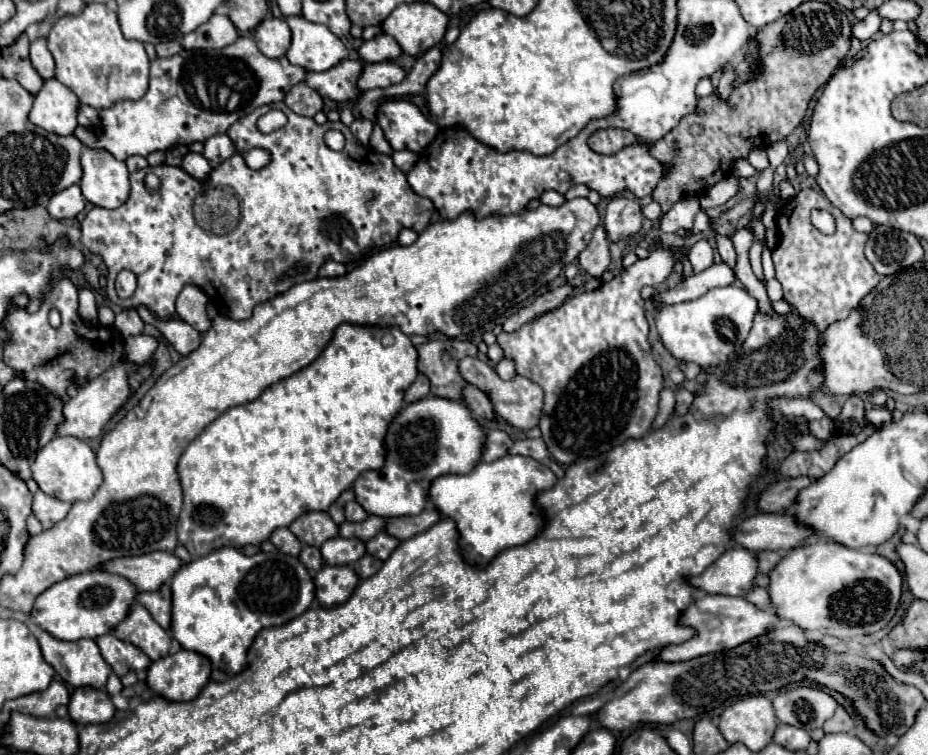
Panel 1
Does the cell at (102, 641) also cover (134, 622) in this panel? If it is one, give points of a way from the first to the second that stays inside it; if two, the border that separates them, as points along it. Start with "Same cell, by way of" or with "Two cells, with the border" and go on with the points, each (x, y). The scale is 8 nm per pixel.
Two cells, with the border (113, 633), (119, 640), (130, 642), (133, 646), (138, 646), (139, 650), (147, 654), (152, 661)

